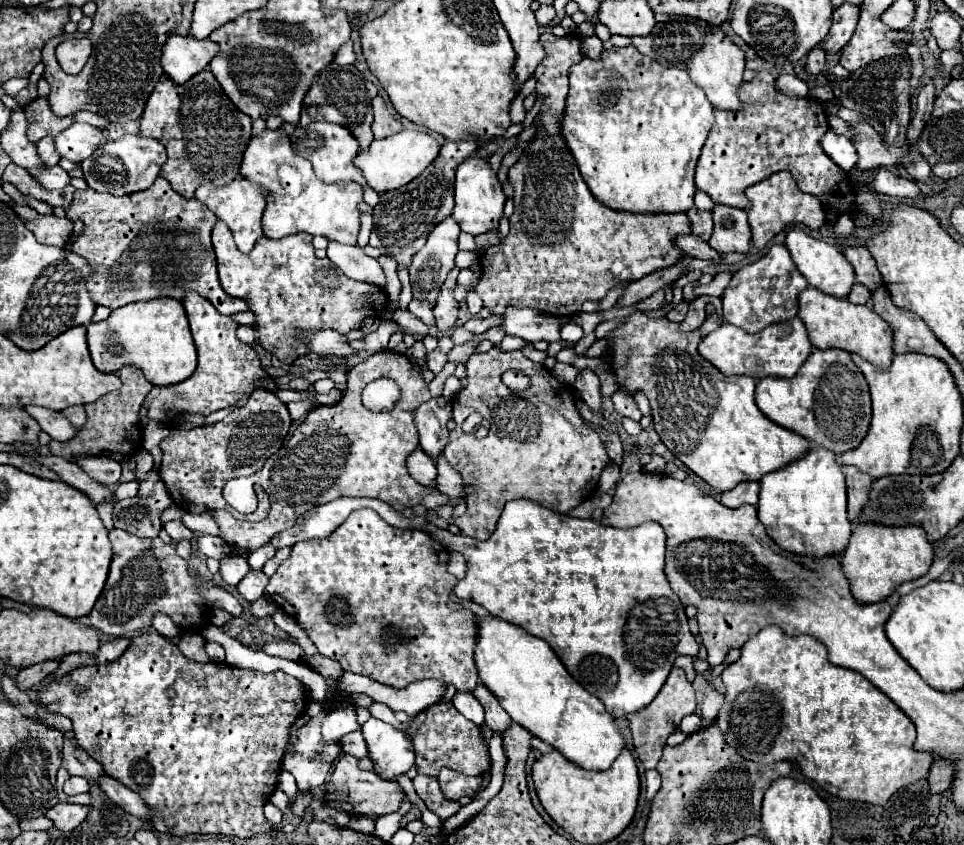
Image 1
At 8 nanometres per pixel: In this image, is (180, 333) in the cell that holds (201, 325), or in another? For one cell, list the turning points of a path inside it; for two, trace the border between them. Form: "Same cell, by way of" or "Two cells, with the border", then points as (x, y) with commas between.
Two cells, with the border (153, 386), (183, 383), (196, 370), (197, 351), (187, 313), (182, 302)

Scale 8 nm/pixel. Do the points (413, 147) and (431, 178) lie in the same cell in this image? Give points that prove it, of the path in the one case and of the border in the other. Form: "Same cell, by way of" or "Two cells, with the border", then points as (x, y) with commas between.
Two cells, with the border (380, 195), (394, 189), (399, 189), (413, 181), (418, 175), (421, 175), (424, 169), (431, 165), (432, 161), (438, 157), (441, 147)

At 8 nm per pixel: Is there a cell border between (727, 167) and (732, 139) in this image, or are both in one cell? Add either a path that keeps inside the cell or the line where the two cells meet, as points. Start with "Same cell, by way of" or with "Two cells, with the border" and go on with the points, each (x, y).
Same cell, by way of (731, 153)

